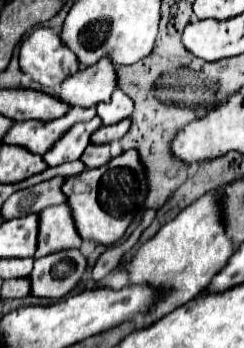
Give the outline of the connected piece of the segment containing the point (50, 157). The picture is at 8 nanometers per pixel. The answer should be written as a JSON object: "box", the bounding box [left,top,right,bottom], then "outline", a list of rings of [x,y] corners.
{"box":[42,115,102,167],"outline":[[[96,115],[94,119],[90,121],[84,121],[84,123],[74,123],[64,135],[62,139],[58,139],[52,149],[48,149],[42,159],[48,163],[48,167],[54,167],[54,165],[62,165],[66,161],[74,161],[78,159],[86,145],[90,143],[90,135],[102,125],[100,117]]]}

